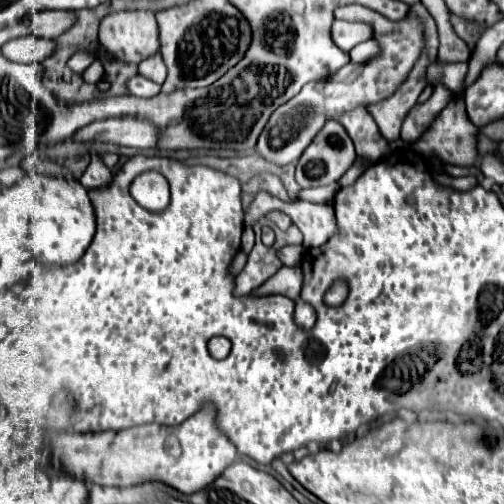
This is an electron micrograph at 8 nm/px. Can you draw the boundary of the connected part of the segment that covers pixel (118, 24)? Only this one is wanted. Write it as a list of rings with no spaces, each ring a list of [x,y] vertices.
[[[115,11],[101,19],[99,41],[121,61],[143,61],[159,51],[157,21],[151,11]]]

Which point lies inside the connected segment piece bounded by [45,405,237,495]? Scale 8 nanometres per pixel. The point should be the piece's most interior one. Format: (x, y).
(187, 457)

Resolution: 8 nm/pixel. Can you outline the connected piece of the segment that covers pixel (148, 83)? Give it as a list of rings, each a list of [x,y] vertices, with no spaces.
[[[135,75],[135,77],[127,83],[127,87],[129,87],[129,93],[137,97],[153,97],[155,93],[161,91],[161,85],[153,83],[151,79],[147,79],[147,77],[143,77],[143,75]]]

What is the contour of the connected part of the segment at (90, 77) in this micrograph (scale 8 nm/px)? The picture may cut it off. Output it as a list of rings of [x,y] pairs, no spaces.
[[[95,59],[83,73],[83,79],[87,83],[99,83],[103,79],[103,63],[99,59]]]

